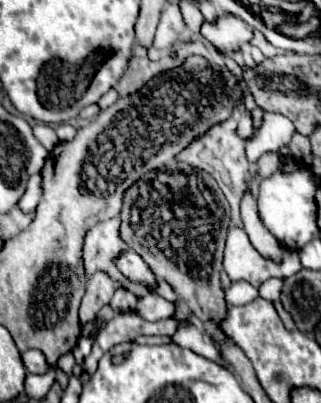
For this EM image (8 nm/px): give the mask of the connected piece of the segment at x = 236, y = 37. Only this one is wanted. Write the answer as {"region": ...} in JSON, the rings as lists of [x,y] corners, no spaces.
{"region":[[[221,16],[217,24],[205,22],[201,26],[201,36],[205,40],[213,40],[213,46],[217,46],[217,50],[231,52],[233,48],[239,48],[241,44],[249,42],[251,30],[237,18]]]}

